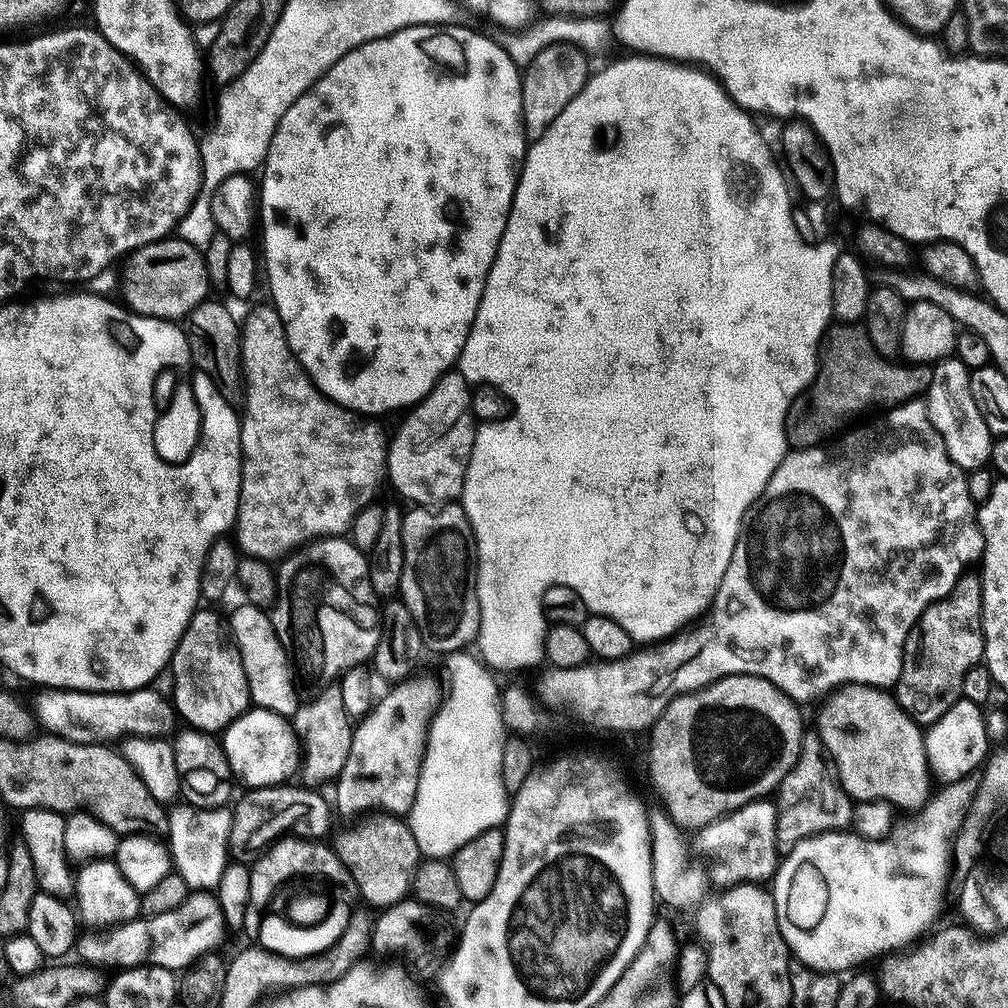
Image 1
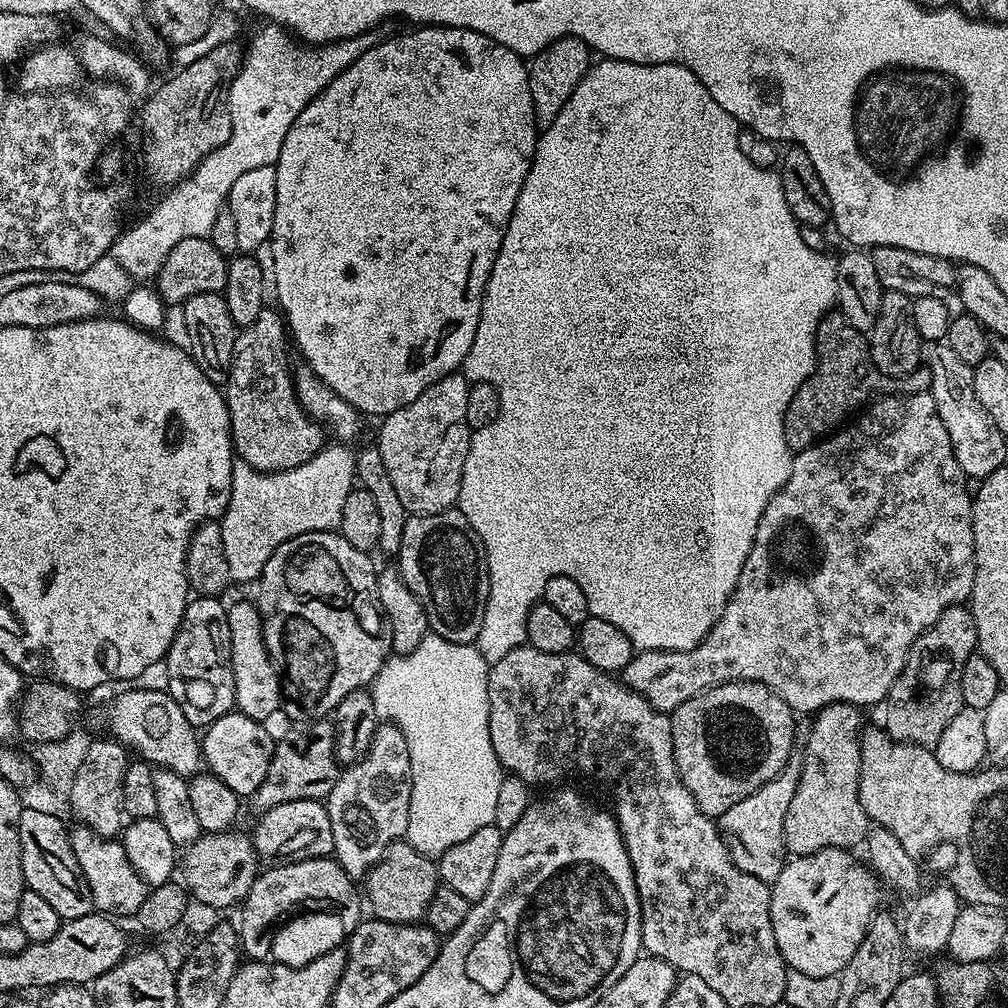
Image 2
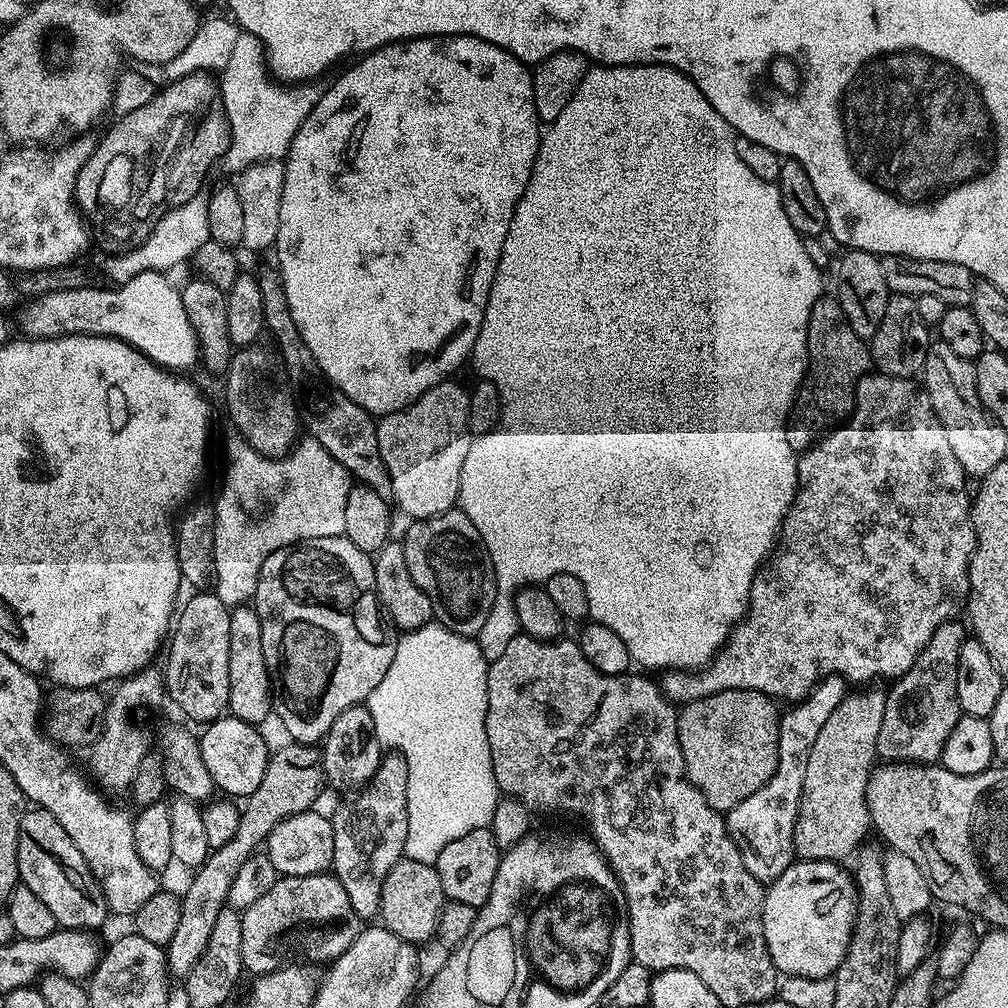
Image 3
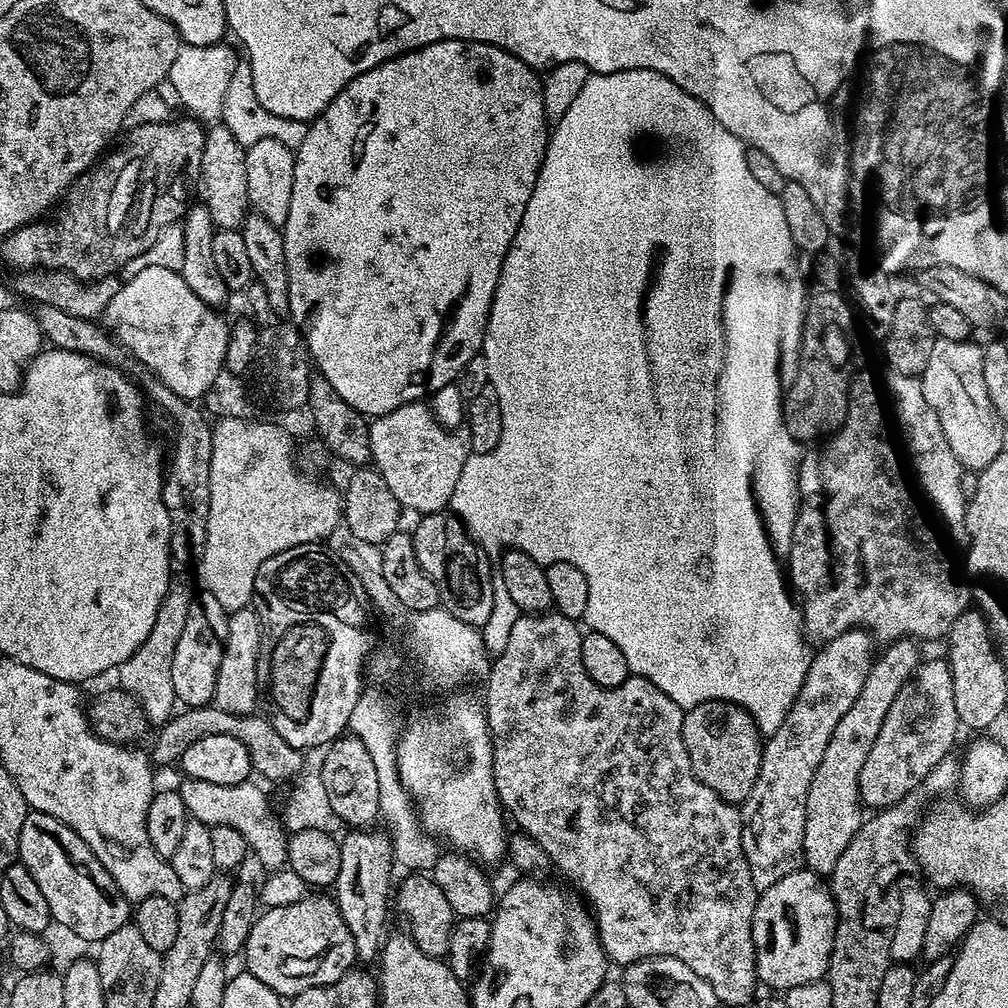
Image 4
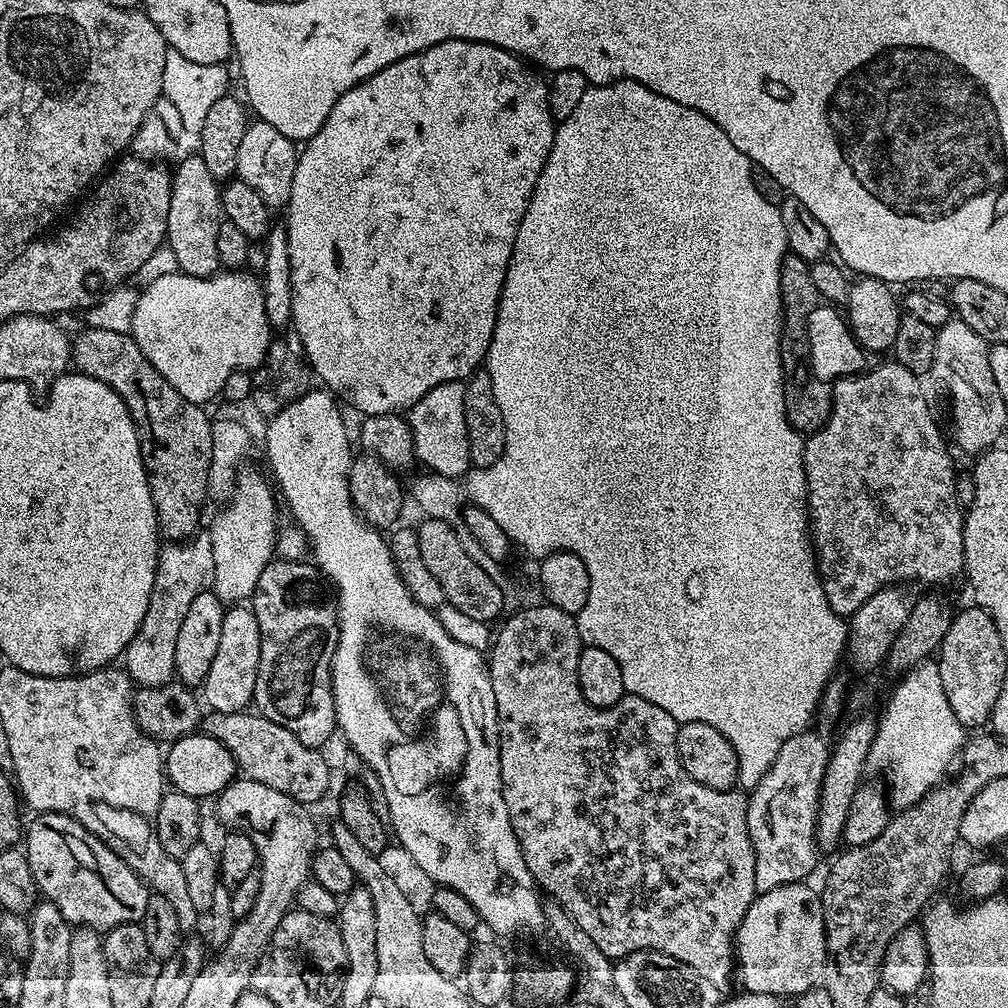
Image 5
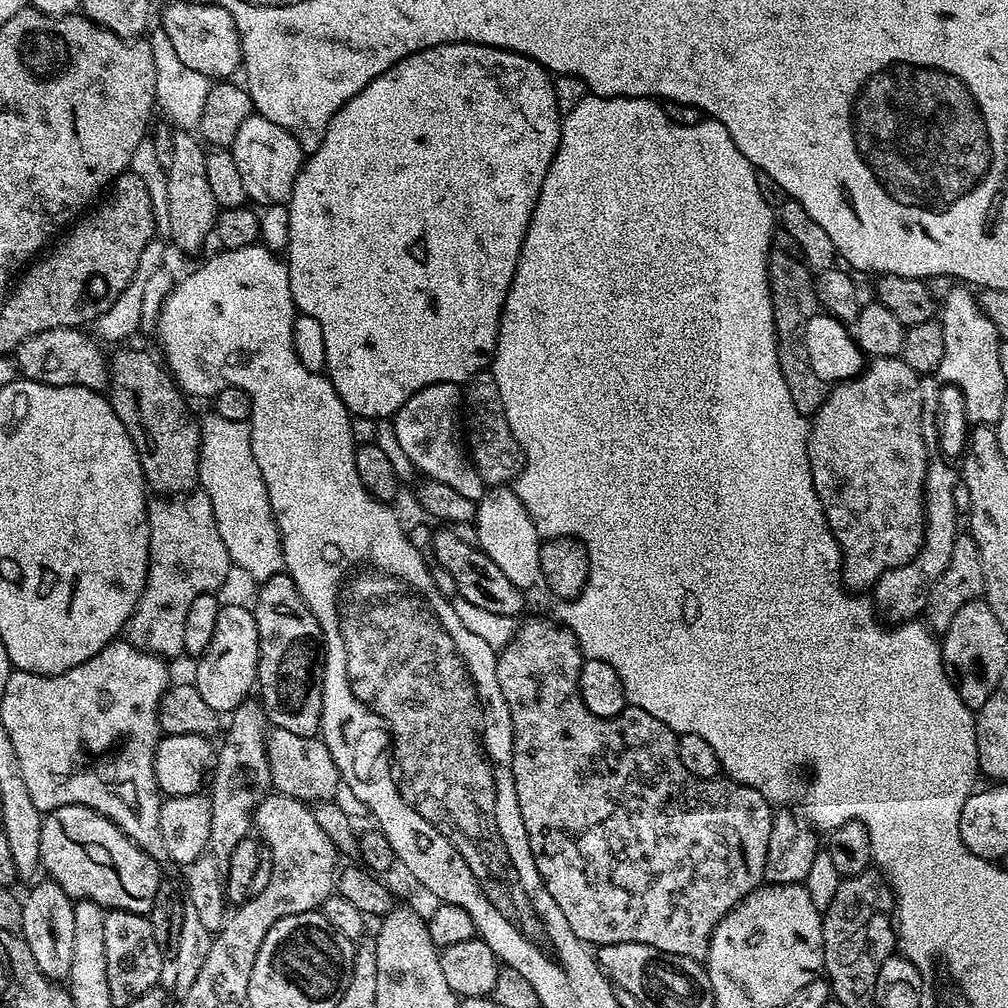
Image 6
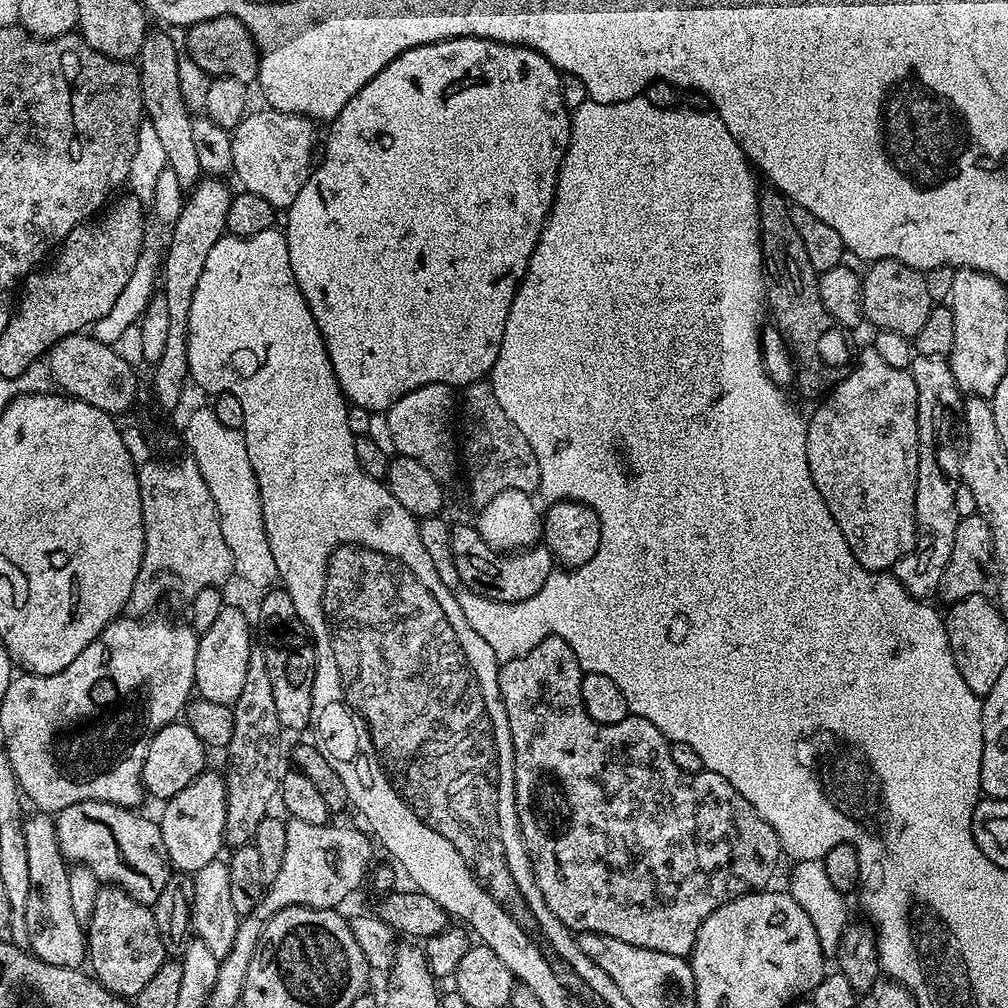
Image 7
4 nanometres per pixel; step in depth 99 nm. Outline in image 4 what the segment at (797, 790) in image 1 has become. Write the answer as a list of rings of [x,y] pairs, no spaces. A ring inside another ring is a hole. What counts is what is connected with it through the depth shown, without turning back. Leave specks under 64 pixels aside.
[[[911,638],[891,641],[885,648],[888,649],[881,656],[879,653],[873,659],[872,669],[870,674],[866,674],[866,683],[862,685],[858,698],[851,704],[850,710],[846,710],[842,722],[834,726],[830,746],[826,746],[822,762],[818,762],[814,782],[810,782],[810,790],[806,794],[806,826],[802,834],[804,864],[807,871],[816,872],[821,878],[831,877],[834,866],[838,866],[838,858],[842,858],[846,846],[850,846],[850,838],[858,834],[866,819],[860,803],[858,774],[862,774],[870,746],[874,746],[874,738],[878,738],[882,721],[886,719],[894,698],[898,698],[898,690],[906,686],[922,663],[921,645]]]

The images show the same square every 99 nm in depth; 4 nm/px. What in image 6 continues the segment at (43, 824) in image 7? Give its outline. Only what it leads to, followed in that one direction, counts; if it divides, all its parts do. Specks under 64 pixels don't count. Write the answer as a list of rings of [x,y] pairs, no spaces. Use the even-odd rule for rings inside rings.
[[[41,879],[41,884],[33,883],[32,889],[22,900],[22,926],[20,932],[26,946],[30,946],[30,954],[34,954],[34,962],[38,962],[38,970],[46,974],[46,978],[53,982],[67,981],[70,974],[70,962],[74,962],[74,910],[73,899],[62,890],[62,886],[55,884],[53,880]]]

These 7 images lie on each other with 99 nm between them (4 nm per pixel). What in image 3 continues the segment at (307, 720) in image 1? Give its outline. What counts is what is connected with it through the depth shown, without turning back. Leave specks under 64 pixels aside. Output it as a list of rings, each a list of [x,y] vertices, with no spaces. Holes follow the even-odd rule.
[[[288,742],[285,748],[280,748],[277,752],[275,749],[269,755],[268,769],[266,774],[262,774],[262,782],[259,784],[258,790],[254,790],[254,794],[250,794],[243,801],[240,821],[238,822],[238,834],[234,834],[234,838],[230,838],[230,842],[226,842],[226,846],[215,849],[209,855],[208,861],[200,868],[195,869],[193,876],[196,877],[189,882],[188,889],[182,892],[180,902],[182,919],[178,921],[178,930],[175,932],[174,938],[170,938],[170,942],[166,946],[168,970],[173,977],[186,978],[194,970],[198,960],[202,958],[202,952],[206,950],[206,942],[210,942],[210,934],[214,934],[214,922],[218,922],[218,910],[222,910],[228,904],[230,886],[234,882],[234,878],[238,878],[238,870],[242,870],[242,866],[259,849],[256,847],[259,844],[261,847],[267,841],[268,835],[272,833],[274,826],[278,826],[278,822],[282,822],[299,812],[309,811],[315,805],[312,803],[315,802],[320,787],[325,787],[325,784],[322,756],[313,745]]]

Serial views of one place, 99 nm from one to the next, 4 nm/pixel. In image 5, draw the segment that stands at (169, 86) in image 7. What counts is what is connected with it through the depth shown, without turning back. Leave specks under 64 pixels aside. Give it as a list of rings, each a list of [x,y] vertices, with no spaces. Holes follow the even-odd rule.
[[[198,154],[186,157],[172,172],[166,247],[174,254],[177,269],[186,276],[208,278],[221,271],[218,258],[218,230],[222,223],[220,189],[221,185],[206,170],[206,162]]]

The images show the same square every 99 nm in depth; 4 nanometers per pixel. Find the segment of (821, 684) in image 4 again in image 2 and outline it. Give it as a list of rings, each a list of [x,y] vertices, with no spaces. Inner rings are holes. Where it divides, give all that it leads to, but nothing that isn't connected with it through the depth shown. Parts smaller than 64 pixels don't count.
[[[793,754],[788,765],[766,786],[762,786],[750,798],[742,798],[730,810],[718,817],[718,827],[728,850],[728,859],[751,876],[759,876],[765,882],[774,882],[779,878],[786,863],[784,847],[784,819],[786,810],[790,810],[790,798],[794,798],[796,782],[800,779],[799,755]]]

